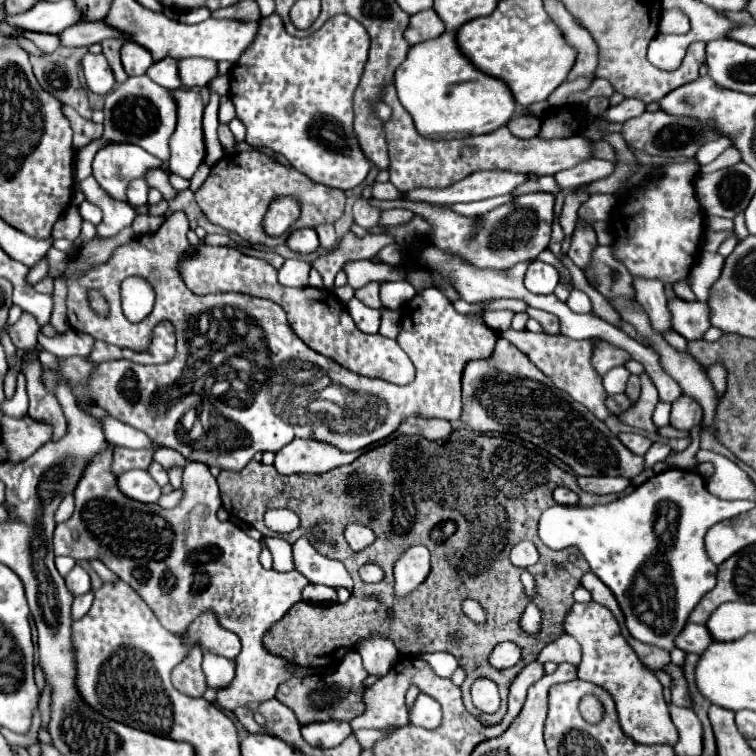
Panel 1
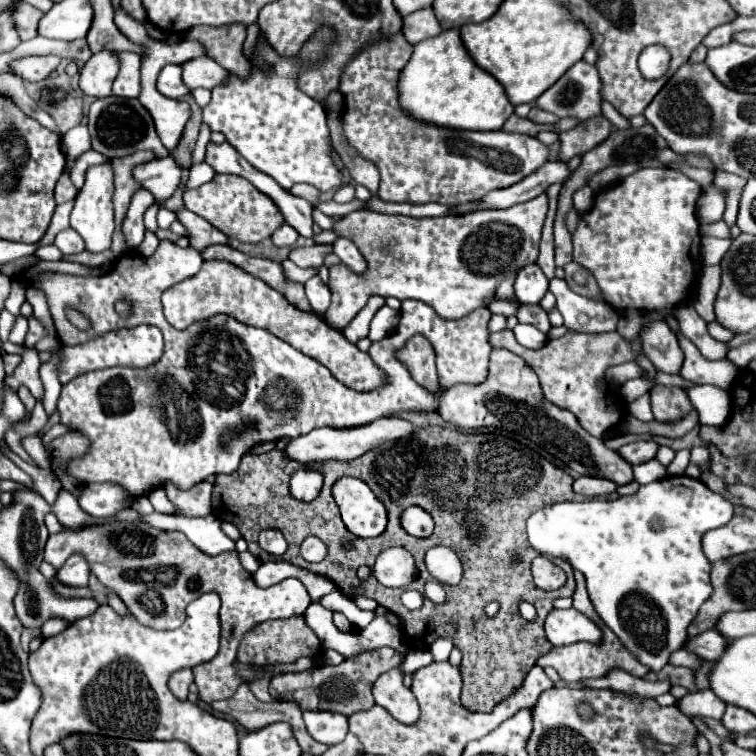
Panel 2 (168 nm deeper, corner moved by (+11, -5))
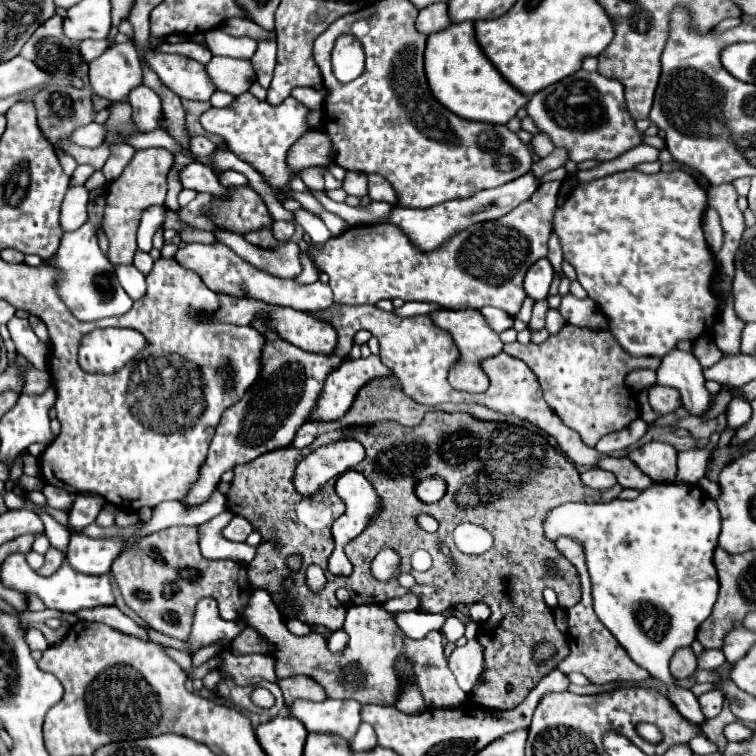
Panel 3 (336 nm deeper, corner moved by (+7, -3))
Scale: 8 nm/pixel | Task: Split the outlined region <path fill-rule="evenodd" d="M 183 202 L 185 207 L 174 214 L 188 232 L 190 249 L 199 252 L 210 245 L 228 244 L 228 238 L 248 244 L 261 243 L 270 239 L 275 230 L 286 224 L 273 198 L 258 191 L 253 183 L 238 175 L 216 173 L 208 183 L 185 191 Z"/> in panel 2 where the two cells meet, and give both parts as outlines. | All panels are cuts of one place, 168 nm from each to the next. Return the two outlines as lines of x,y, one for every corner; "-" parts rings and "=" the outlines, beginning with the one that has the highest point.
216,173
208,183
185,191
183,202
186,209
209,221
228,238
243,243
261,243
270,239
275,230
286,224
285,217
277,204
274,204
273,198
258,191
253,183
238,175
=
186,207
175,211
177,221
185,227
190,243
190,249
195,249
199,252
203,252
214,244
228,244
228,237
216,229
214,225
211,225
209,221
192,213

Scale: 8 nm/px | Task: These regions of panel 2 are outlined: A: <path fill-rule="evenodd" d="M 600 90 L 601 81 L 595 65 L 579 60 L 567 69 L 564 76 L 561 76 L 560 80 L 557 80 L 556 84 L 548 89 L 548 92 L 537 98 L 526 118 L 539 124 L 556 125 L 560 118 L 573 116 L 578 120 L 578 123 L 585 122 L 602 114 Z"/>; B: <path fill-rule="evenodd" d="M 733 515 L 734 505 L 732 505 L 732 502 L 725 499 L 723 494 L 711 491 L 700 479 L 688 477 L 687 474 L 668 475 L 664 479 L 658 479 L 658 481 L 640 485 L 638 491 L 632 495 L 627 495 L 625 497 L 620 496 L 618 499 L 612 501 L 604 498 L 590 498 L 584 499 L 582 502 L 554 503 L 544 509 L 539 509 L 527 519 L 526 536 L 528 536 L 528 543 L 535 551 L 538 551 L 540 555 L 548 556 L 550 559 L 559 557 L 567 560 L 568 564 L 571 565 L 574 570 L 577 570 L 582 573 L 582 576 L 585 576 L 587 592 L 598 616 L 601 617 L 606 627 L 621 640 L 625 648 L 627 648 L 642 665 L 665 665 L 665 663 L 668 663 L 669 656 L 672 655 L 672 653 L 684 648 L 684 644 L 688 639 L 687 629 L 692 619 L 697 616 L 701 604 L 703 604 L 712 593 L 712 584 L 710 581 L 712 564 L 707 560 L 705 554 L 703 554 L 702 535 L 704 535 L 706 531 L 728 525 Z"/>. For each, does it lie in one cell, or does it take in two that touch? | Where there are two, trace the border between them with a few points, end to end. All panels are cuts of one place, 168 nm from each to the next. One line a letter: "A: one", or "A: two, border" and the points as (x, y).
A: two, border (534, 104), (550, 111), (559, 118)
B: one

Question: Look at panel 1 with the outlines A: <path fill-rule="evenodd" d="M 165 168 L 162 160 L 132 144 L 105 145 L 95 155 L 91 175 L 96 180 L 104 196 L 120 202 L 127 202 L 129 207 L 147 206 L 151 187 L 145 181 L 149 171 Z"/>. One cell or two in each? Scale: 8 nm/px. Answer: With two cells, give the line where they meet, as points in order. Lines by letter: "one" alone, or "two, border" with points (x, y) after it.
A: two, border (144, 179), (142, 177), (136, 178), (127, 186), (127, 201)

